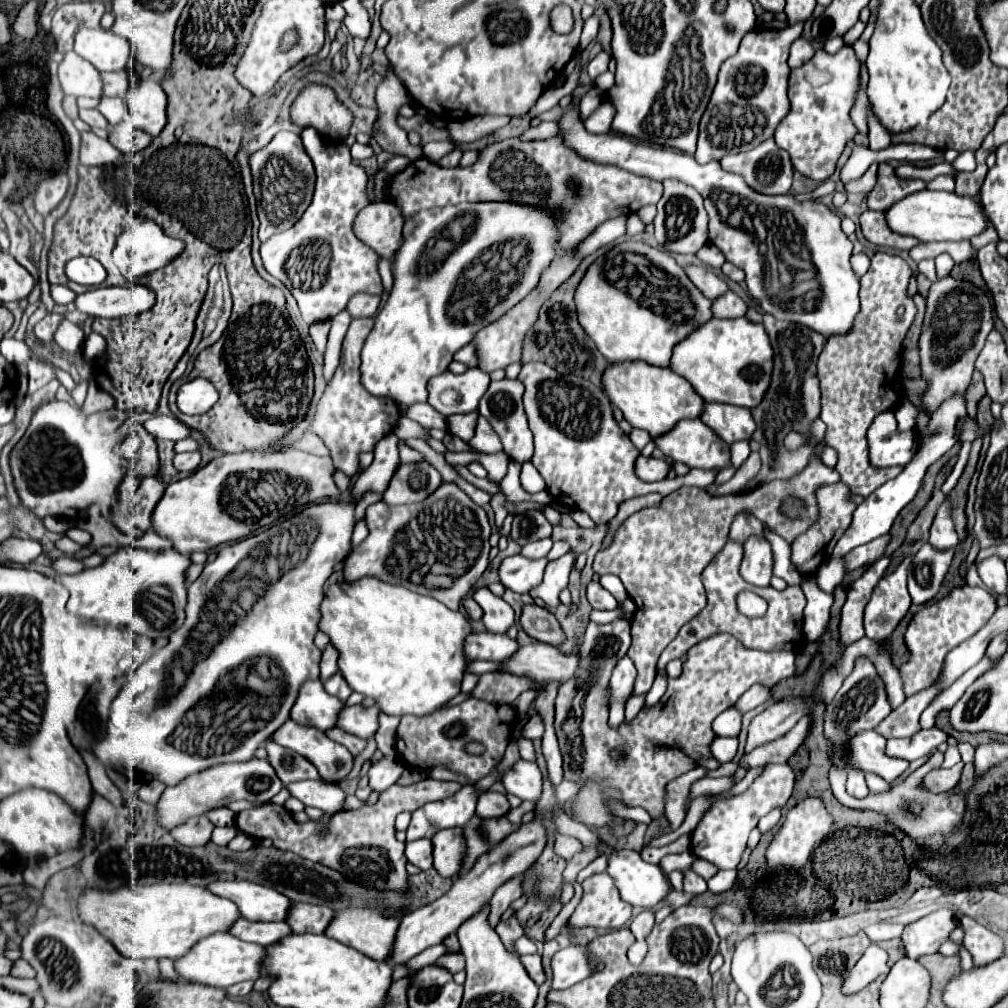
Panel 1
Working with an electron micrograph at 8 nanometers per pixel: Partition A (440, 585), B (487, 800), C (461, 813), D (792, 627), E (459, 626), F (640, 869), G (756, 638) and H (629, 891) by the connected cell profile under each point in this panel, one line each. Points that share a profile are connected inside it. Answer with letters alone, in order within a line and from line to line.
A
B
C
D G
E
F H

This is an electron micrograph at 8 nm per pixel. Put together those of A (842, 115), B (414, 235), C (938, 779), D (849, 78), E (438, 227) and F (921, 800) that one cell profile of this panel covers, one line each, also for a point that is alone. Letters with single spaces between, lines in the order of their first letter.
A D
B E
C
F

